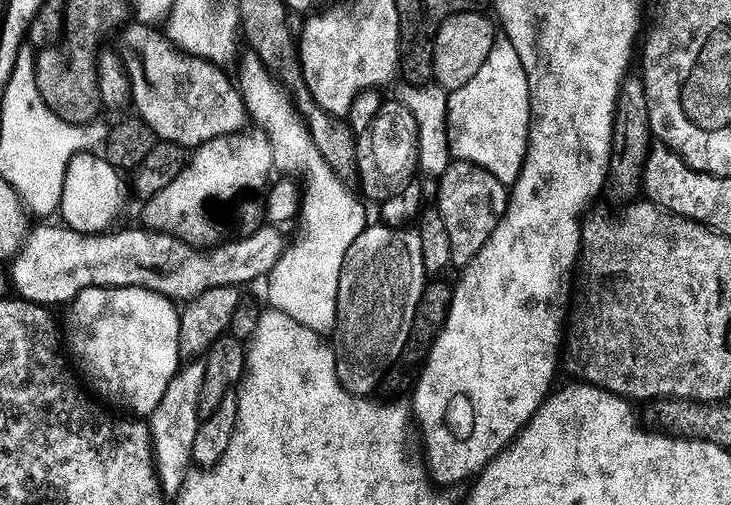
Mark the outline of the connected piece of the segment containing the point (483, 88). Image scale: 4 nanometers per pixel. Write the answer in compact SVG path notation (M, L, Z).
M504 34L499 35L483 62L477 67L477 74L472 82L451 93L450 107L447 110L447 132L451 153L459 160L482 166L509 188L512 188L521 176L532 139L533 100L537 88L532 76L538 76L541 70L538 54L533 50L527 54L522 54Z

